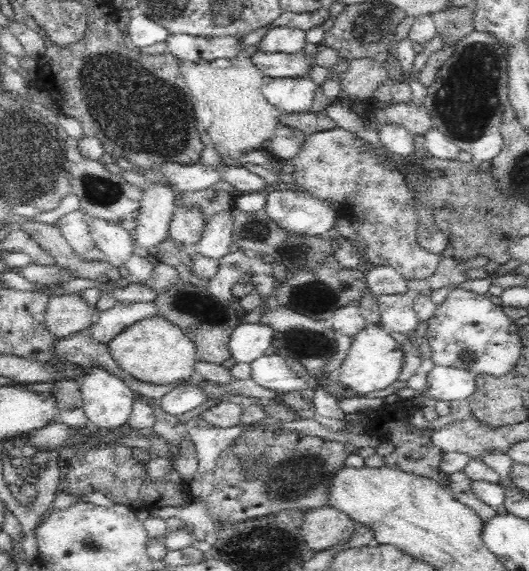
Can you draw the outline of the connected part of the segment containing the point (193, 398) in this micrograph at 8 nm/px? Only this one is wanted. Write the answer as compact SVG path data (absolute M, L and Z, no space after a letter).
M179 384L172 390L169 390L161 399L158 401L159 407L163 411L167 412L168 415L182 415L203 405L207 401L207 392L197 386L197 384Z

